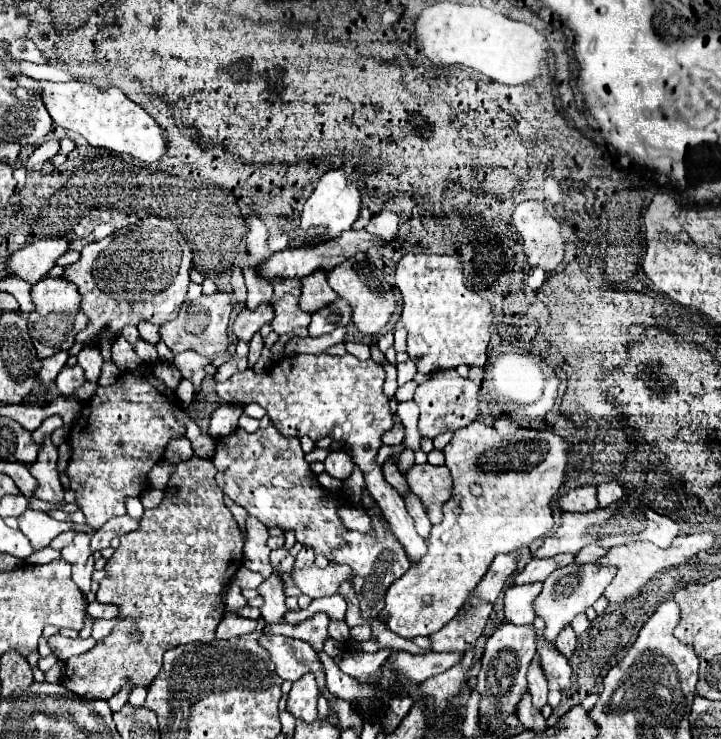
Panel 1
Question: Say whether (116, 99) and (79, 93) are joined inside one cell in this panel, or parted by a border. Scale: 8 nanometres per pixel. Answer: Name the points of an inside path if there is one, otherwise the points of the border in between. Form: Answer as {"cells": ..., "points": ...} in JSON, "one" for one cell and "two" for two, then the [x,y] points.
{"cells":"one","points":[[96,105]]}

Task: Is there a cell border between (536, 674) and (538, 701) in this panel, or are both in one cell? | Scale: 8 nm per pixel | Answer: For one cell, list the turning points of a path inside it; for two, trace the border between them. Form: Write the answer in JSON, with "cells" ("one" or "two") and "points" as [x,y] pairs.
{"cells":"one","points":[[542,689]]}

